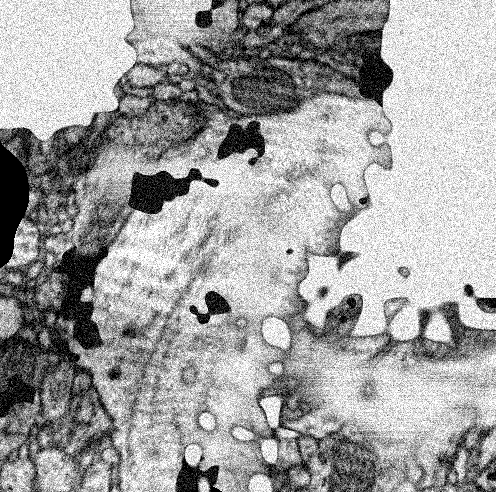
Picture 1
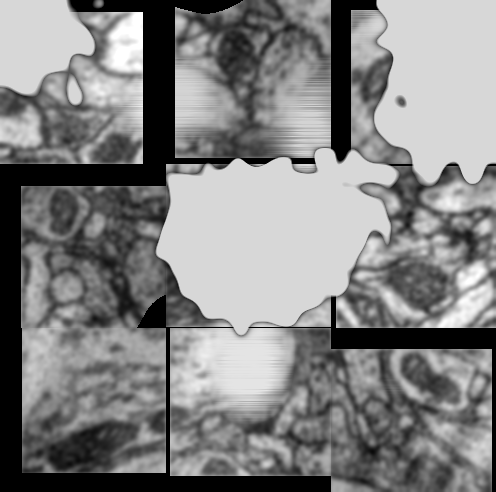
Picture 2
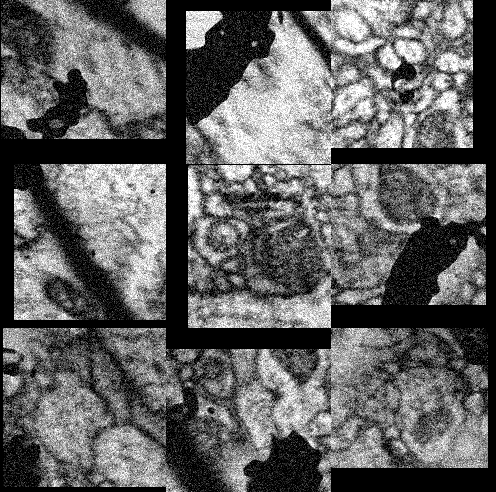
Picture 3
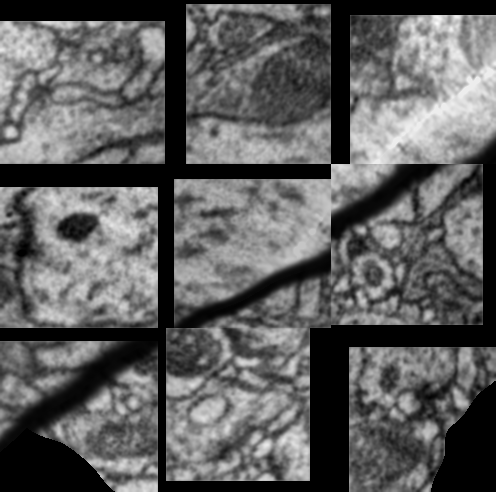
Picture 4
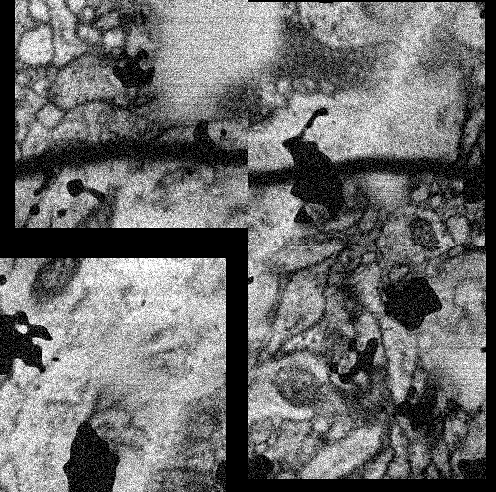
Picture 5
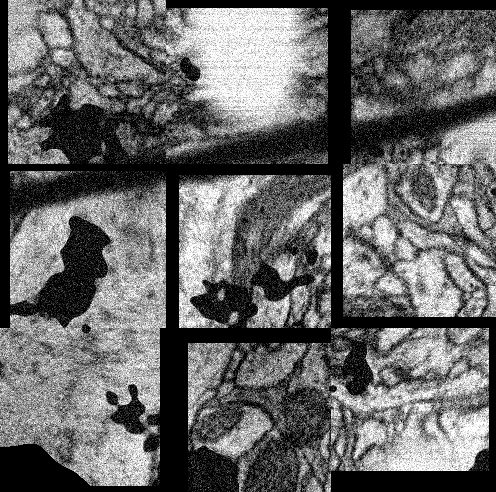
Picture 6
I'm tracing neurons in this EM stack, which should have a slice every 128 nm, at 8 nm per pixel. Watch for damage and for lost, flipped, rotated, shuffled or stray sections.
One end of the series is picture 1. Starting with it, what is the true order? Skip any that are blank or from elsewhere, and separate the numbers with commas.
1, 6, 2, 5, 3, 4

